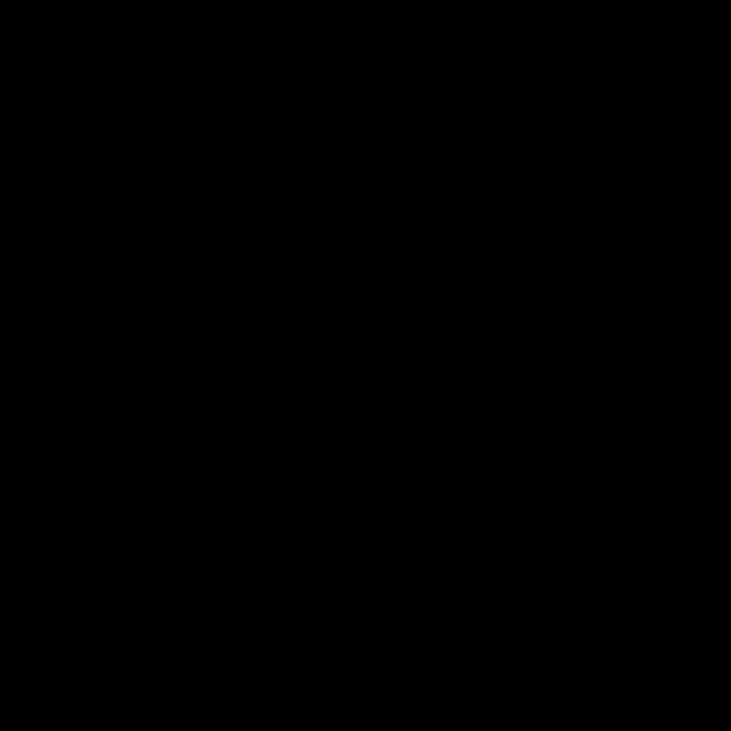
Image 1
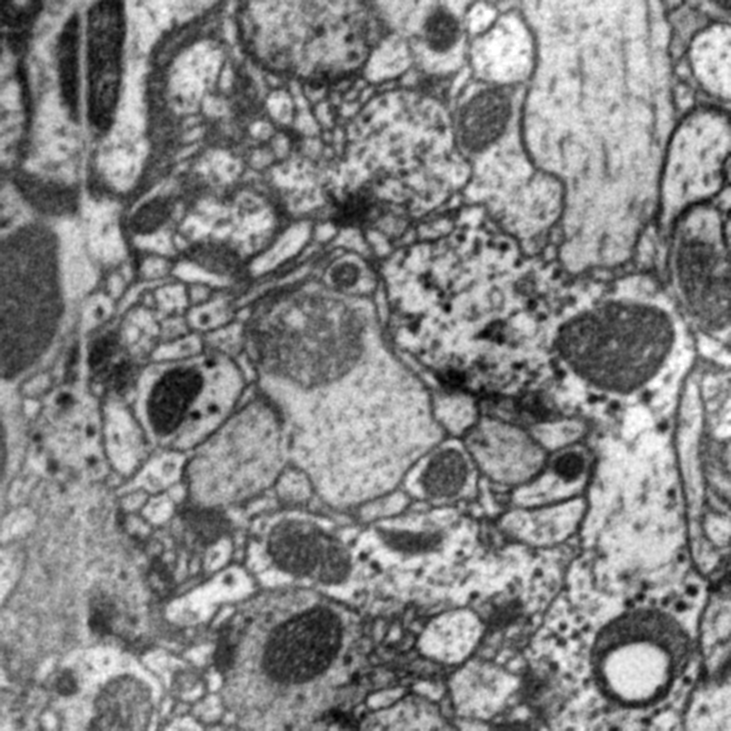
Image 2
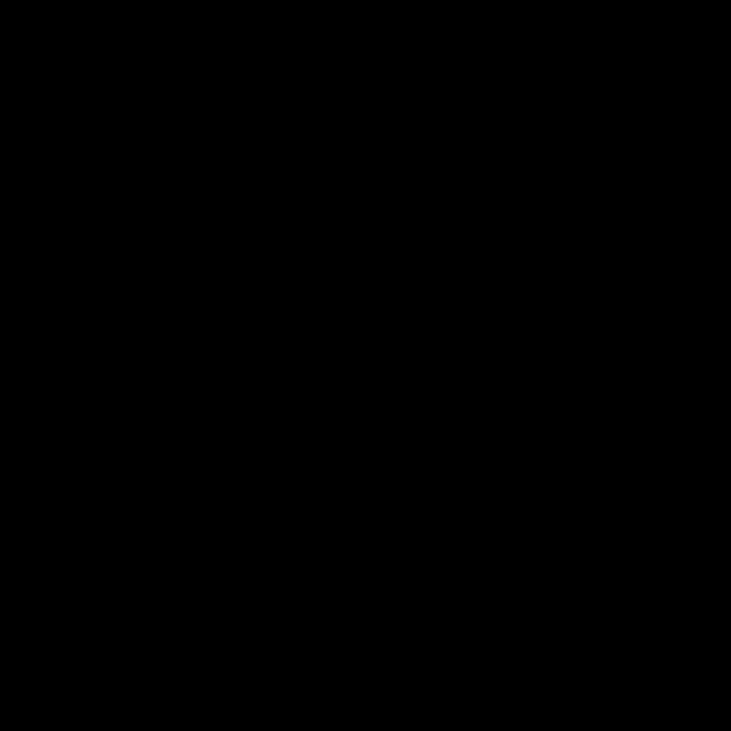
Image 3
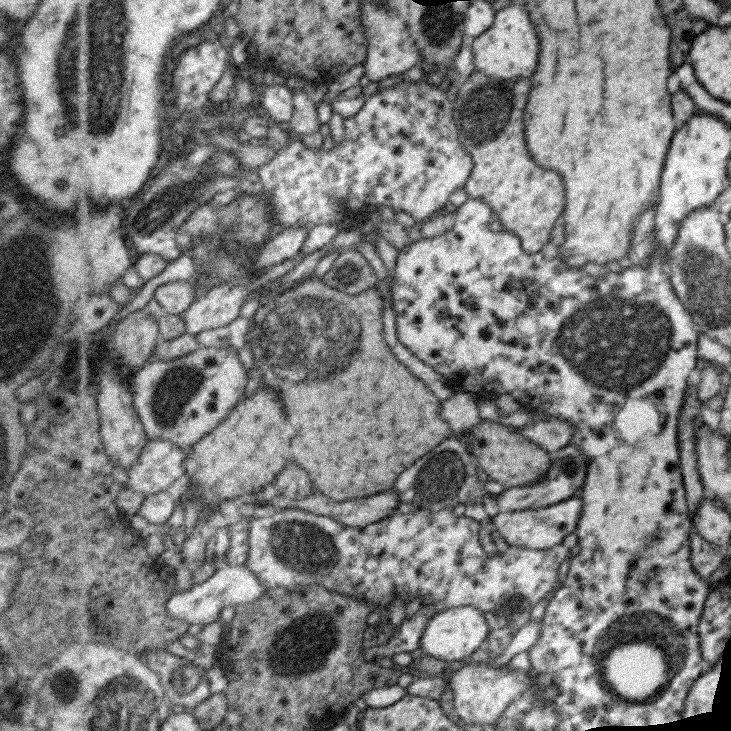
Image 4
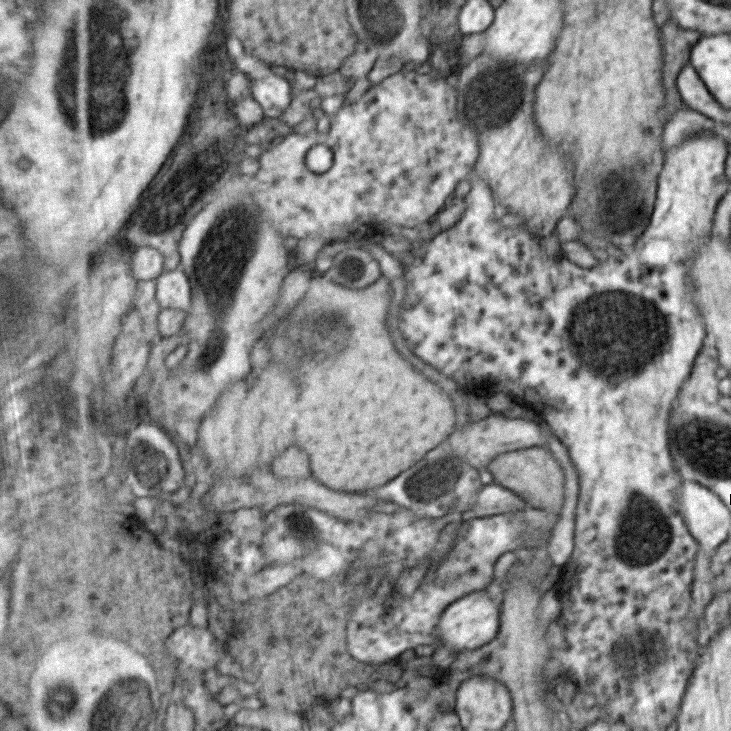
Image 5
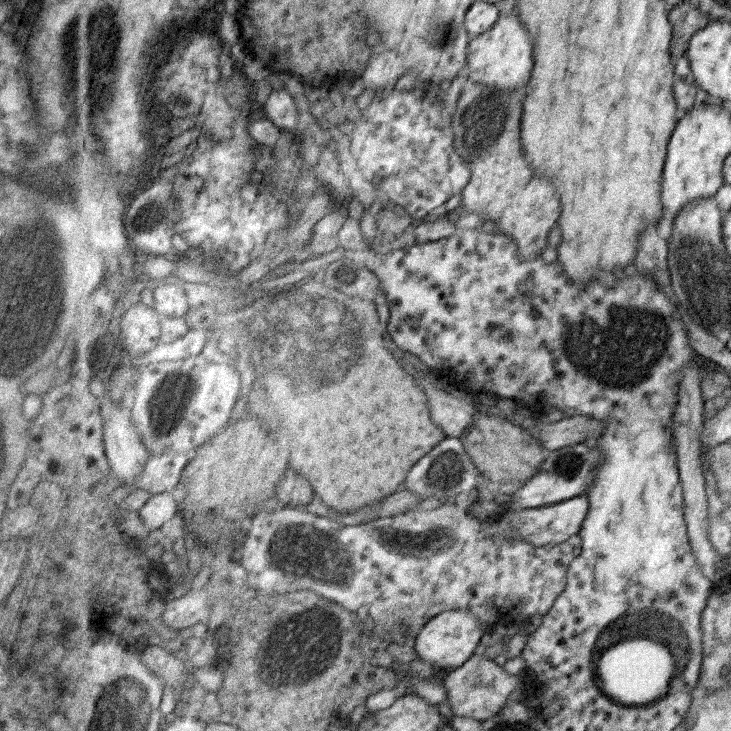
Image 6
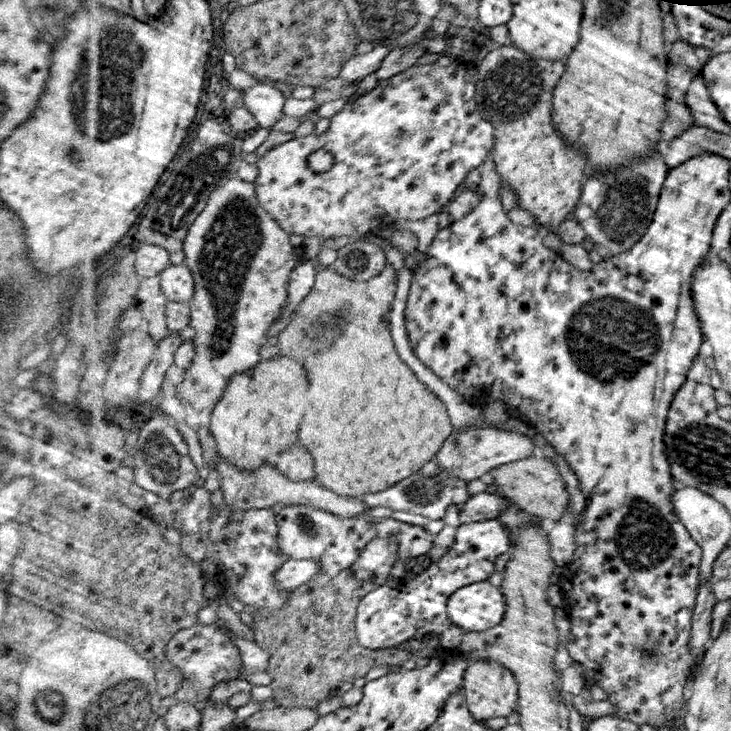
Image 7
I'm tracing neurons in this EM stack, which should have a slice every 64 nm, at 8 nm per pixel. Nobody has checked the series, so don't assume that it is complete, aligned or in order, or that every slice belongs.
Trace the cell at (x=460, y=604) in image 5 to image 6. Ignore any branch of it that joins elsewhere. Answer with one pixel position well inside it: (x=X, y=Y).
(x=449, y=641)

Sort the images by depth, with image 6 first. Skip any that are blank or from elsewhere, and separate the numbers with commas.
6, 2, 4, 5, 7

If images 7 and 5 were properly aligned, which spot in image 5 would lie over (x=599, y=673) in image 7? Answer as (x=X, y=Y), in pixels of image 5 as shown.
(x=592, y=677)

